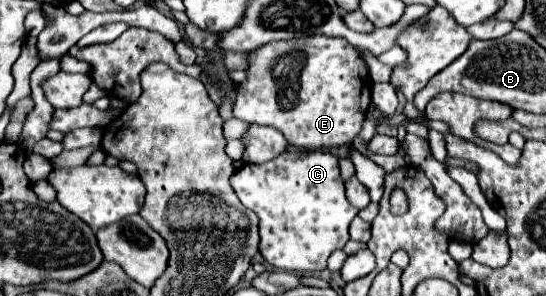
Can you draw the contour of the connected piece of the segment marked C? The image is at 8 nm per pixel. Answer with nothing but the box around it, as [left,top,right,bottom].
[230,151,358,273]

